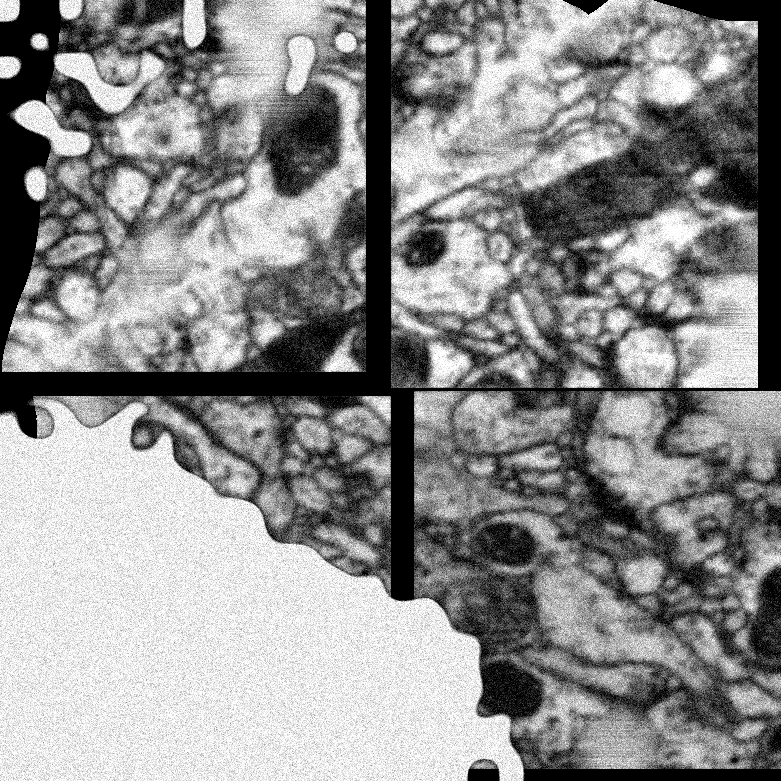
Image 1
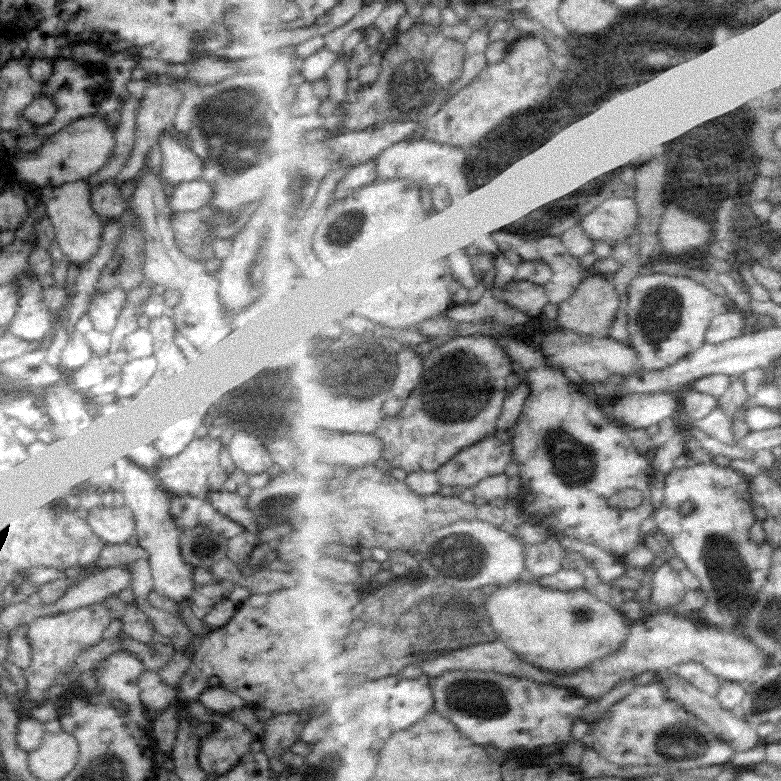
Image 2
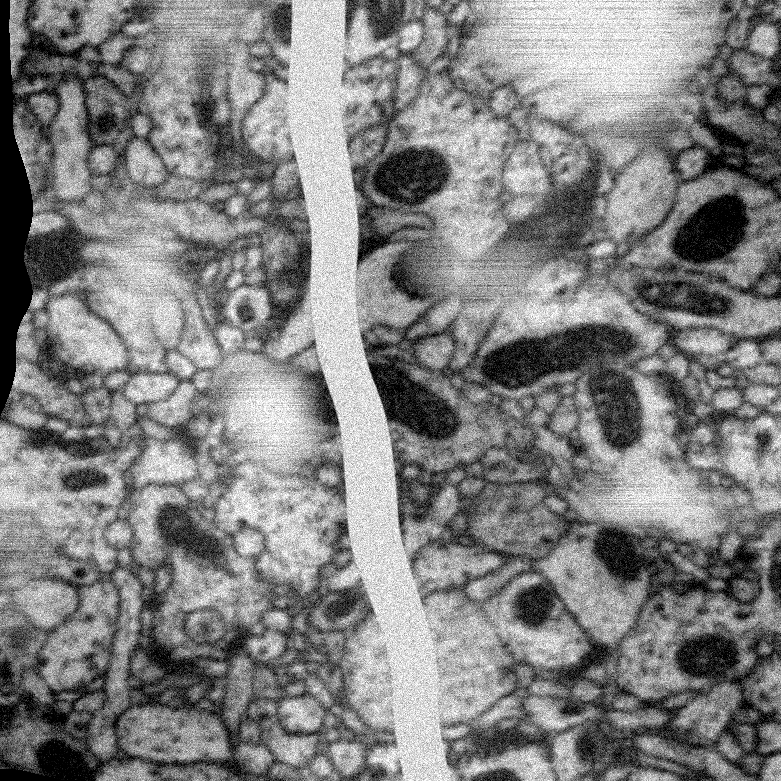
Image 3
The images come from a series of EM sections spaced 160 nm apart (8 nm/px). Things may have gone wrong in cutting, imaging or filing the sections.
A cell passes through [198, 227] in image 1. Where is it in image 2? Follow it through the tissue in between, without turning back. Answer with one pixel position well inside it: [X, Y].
[199, 315]

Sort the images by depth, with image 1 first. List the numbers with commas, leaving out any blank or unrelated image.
1, 2, 3

